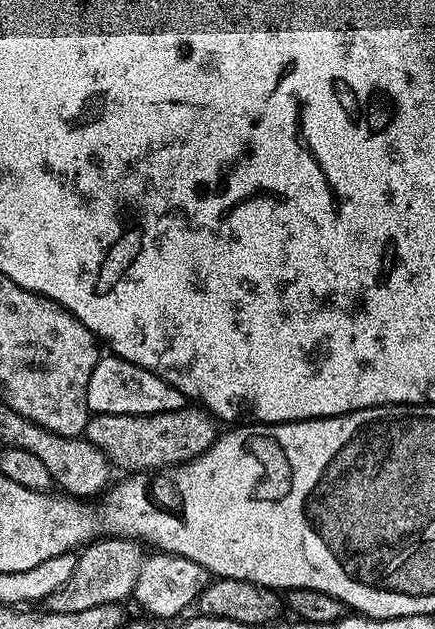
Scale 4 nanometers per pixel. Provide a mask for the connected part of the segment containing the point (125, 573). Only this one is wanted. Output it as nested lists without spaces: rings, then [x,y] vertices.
[[[103,536],[100,542],[95,540],[84,545],[78,551],[73,576],[69,576],[69,580],[65,580],[65,584],[61,584],[57,592],[53,592],[45,599],[46,609],[53,612],[85,612],[85,608],[97,608],[103,604],[126,603],[126,598],[128,601],[134,595],[137,576],[141,573],[145,559],[145,551],[142,549],[144,550],[144,547],[136,539],[126,536]]]

